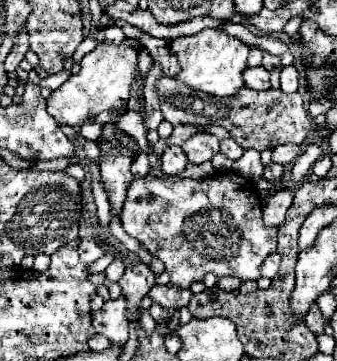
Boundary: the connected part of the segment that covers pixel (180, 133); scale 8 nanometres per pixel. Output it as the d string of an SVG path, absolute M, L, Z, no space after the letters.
M175 125L171 137L159 139L159 143L153 145L153 149L155 149L157 157L159 157L159 153L163 153L163 145L183 145L183 141L187 141L189 137L193 137L195 133L201 133L201 131L203 129L197 127L197 125Z

